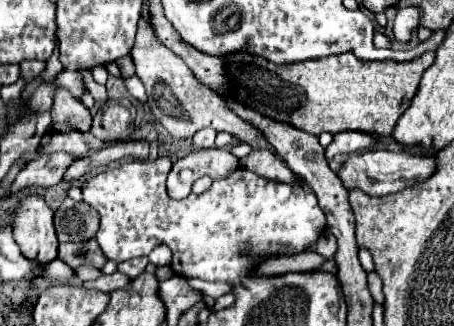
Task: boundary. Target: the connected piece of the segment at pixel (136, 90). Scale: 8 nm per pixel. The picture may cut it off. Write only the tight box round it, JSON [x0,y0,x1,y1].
[124,74,147,103]

